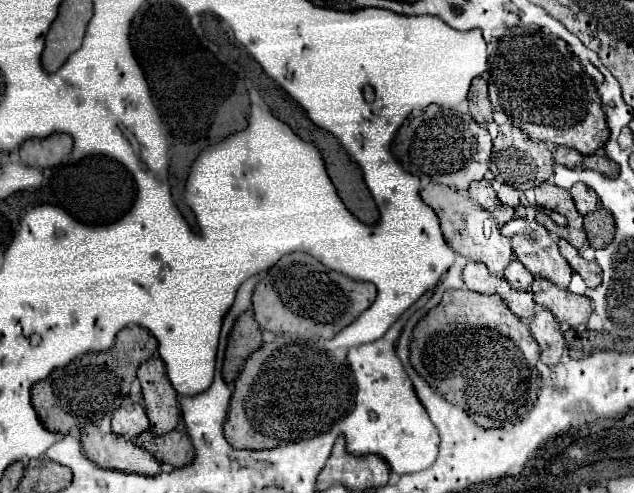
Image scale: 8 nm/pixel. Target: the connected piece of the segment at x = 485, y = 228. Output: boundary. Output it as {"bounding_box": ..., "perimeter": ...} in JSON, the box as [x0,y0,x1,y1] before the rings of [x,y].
{"bounding_box":[420,184,512,274],"perimeter":[[[428,184],[420,192],[420,196],[440,216],[442,234],[444,234],[448,246],[456,254],[466,256],[466,258],[470,258],[474,262],[486,264],[492,274],[502,274],[506,270],[506,266],[512,260],[512,246],[500,234],[500,230],[498,230],[494,218],[490,216],[490,212],[486,212],[484,208],[480,208],[474,200],[470,200],[466,194],[458,192],[456,188],[442,186],[442,184]]]}

